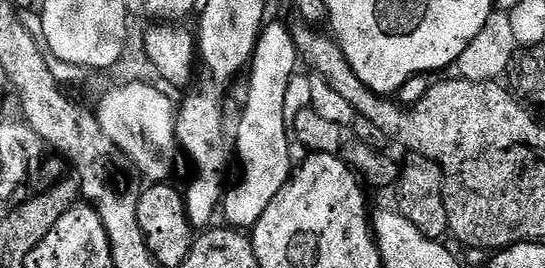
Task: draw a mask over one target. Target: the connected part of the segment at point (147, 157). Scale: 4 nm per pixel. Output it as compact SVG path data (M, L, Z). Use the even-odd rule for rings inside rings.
M130 81L127 85L118 85L115 89L110 89L106 94L102 97L102 102L99 103L98 107L96 106L96 114L98 116L98 121L102 124L104 129L104 134L108 135L110 139L112 139L112 143L119 148L119 150L125 155L127 160L130 161L131 166L135 170L142 172L147 182L150 183L166 183L171 180L170 176L174 173L174 149L176 153L176 142L178 139L178 119L176 116L176 105L169 101L168 98L165 97L164 94L161 93L160 90L157 89L154 85L145 85L142 81Z

